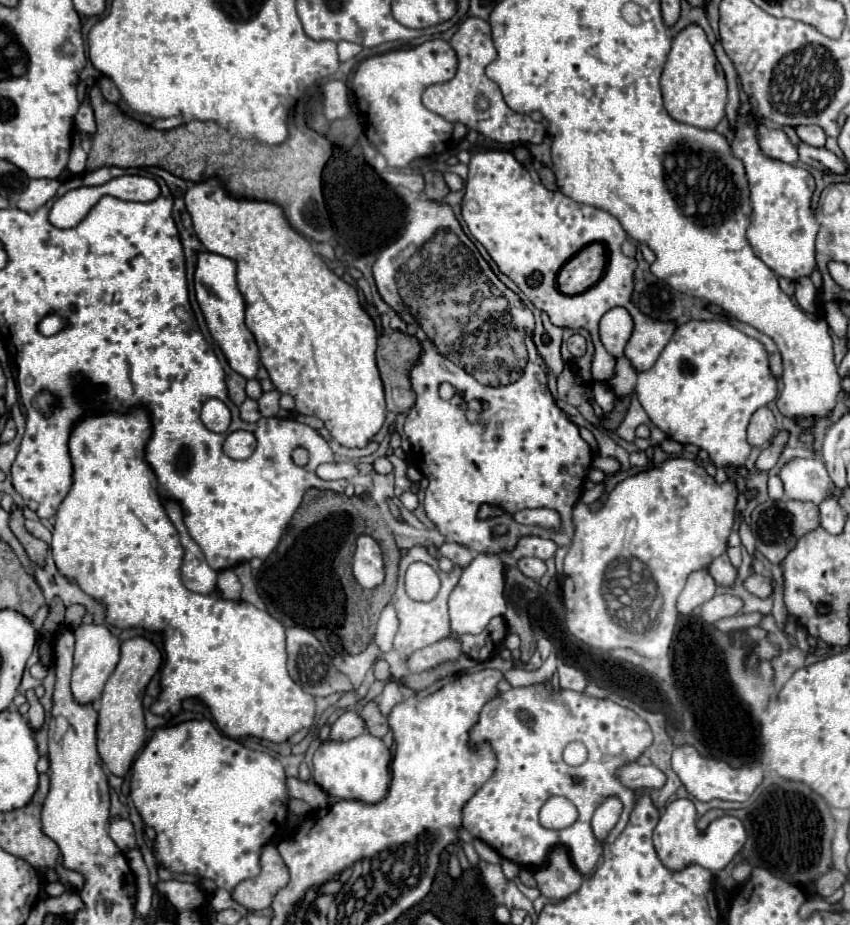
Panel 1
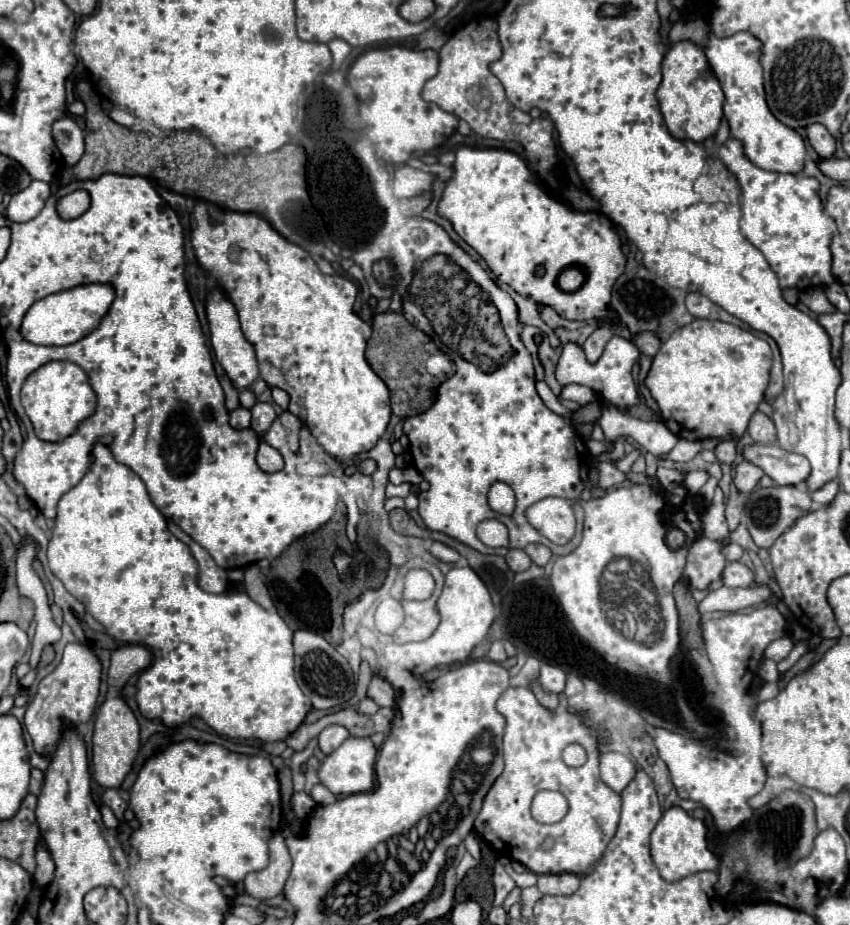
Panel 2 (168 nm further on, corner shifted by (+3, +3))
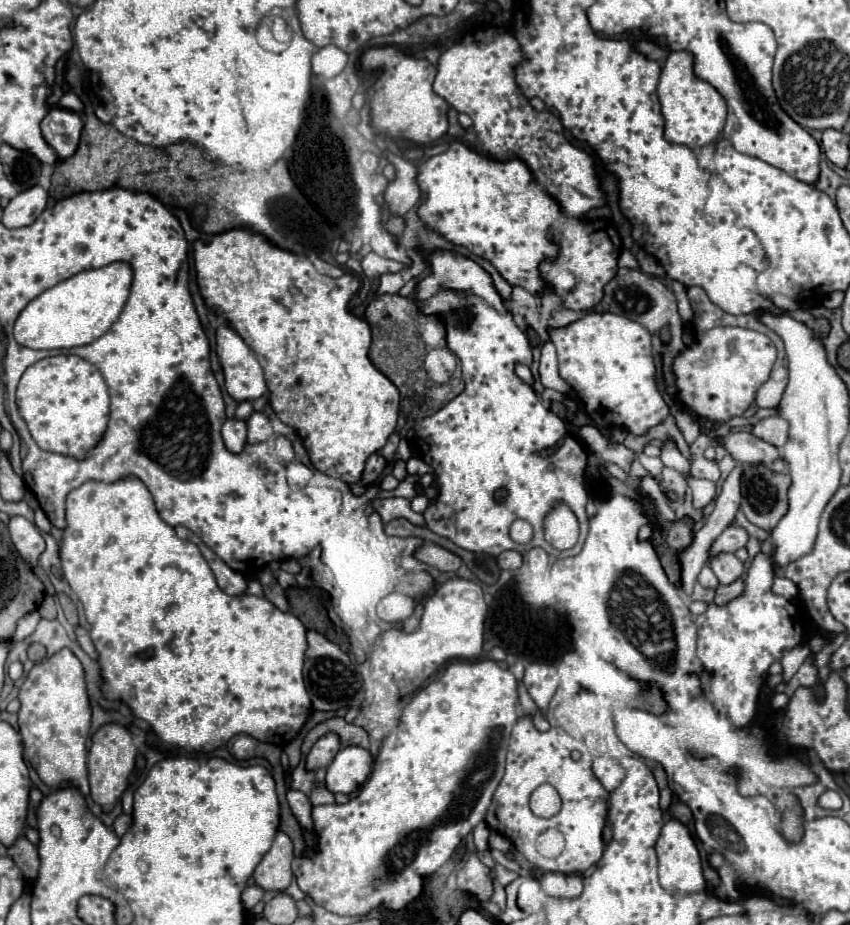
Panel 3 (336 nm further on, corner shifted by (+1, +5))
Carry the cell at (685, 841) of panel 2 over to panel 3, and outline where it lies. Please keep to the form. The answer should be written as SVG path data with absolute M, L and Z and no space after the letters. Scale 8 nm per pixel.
M670 818L660 832L660 838L656 842L656 854L658 854L658 876L660 884L666 892L672 894L688 894L688 892L700 892L706 886L704 874L702 874L702 862L696 848L696 842L690 834L690 830L676 818Z

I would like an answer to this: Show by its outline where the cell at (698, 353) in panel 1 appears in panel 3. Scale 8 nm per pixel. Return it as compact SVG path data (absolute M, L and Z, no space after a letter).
M718 326L700 336L692 336L692 344L676 354L672 374L676 376L676 398L684 408L704 420L728 420L742 416L752 404L758 386L766 382L776 360L772 340L760 332Z

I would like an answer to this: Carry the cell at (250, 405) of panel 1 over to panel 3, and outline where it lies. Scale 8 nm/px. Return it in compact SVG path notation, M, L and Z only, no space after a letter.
M230 418L222 426L222 438L230 452L240 452L246 444L246 422L238 418Z

